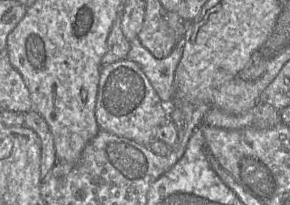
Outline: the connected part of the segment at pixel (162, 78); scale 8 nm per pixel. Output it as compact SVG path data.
M135 38L130 42L130 51L127 55L127 59L134 61L135 63L137 63L140 68L142 69L142 71L145 73L145 75L148 77L150 83L152 84L153 88L155 89L155 91L158 93L159 97L161 98L161 100L168 105L168 110L169 110L169 117L170 117L170 108L173 106L173 96L174 96L174 74L176 71L176 68L179 64L179 61L181 59L182 56L182 50L183 50L183 46L184 46L184 39L179 39L177 42L176 47L174 48L174 50L165 58L162 59L157 59L155 58L152 53L147 50L142 43L139 41L139 39Z

